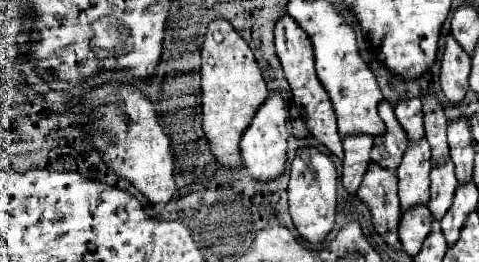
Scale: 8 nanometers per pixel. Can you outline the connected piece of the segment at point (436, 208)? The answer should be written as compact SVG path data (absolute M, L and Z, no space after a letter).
M451 158L439 166L433 166L431 170L431 200L427 208L435 218L443 218L447 208L451 206L453 192L457 188L457 178L455 178L455 168Z

